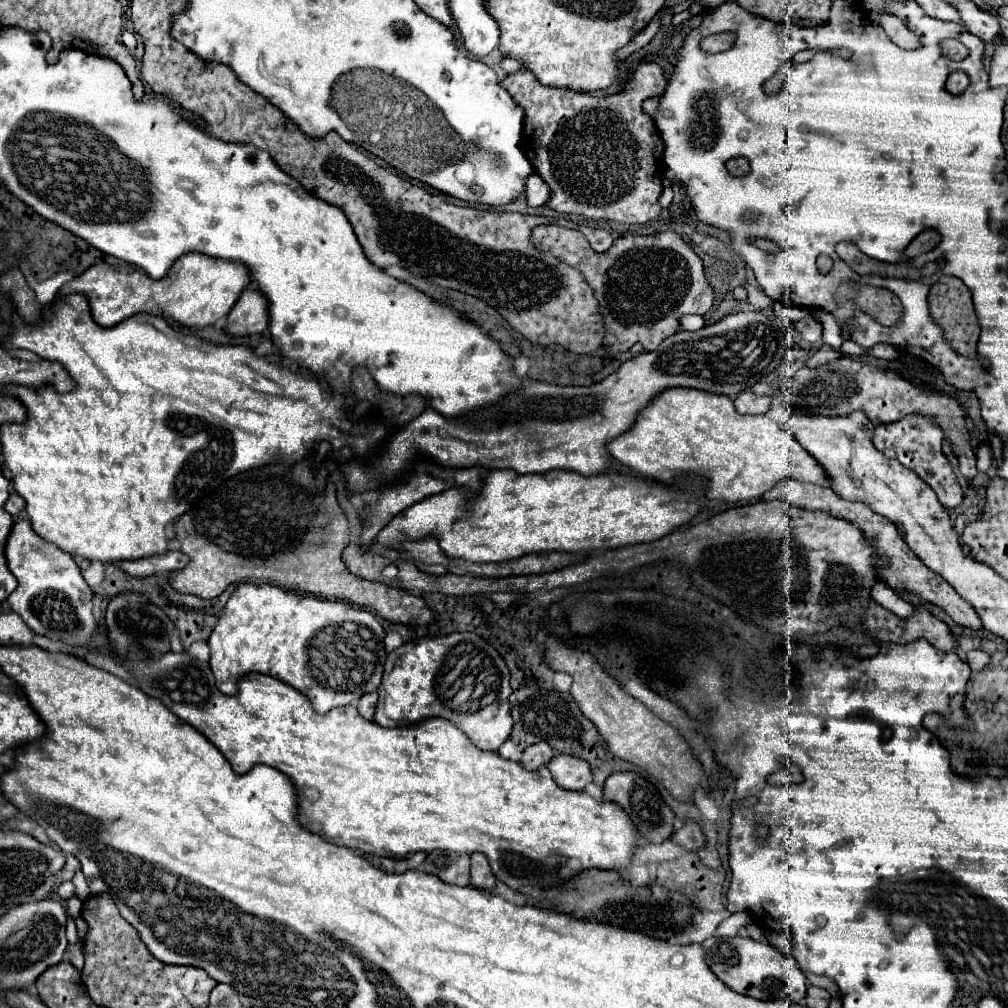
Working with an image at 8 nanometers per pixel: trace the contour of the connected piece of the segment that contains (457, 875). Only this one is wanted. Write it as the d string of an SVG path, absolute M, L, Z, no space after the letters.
M433 851L423 861L423 871L451 885L469 883L469 855L453 851Z

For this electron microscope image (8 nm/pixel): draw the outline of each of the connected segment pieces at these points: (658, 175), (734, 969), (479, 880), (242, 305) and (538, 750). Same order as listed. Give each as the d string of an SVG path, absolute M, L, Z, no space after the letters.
M657 63L639 65L627 89L605 97L605 101L597 101L597 97L589 93L545 87L527 69L501 79L501 87L505 87L525 109L521 149L535 167L535 173L551 187L551 201L547 203L549 209L619 223L647 223L659 215L661 207L657 199L663 191L663 163L657 155L663 155L663 141L653 119L643 111L641 105L646 99L662 95L666 84L663 71Z
M709 937L701 943L705 951L705 963L709 969L733 991L755 999L785 999L801 1003L807 991L807 979L797 963L785 957L769 943L755 941L751 937Z
M471 853L471 885L477 889L495 887L495 875L483 853Z
M245 289L227 317L225 329L233 335L263 333L269 327L269 305L259 289Z
M535 743L531 747L525 749L525 753L521 755L521 765L529 771L539 769L541 765L547 765L553 759L553 749L547 743Z

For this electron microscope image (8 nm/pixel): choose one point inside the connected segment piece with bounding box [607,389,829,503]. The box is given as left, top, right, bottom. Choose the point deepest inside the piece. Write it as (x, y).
(685, 431)

